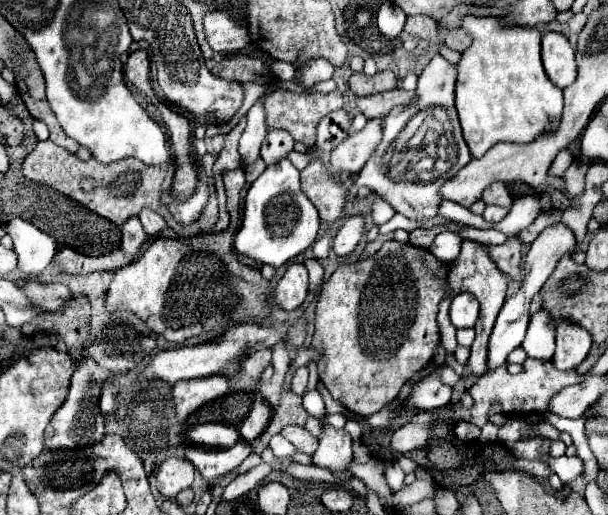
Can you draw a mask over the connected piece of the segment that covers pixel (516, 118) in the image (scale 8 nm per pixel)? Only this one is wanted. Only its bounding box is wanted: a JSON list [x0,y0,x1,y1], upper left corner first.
[456,17,562,159]

